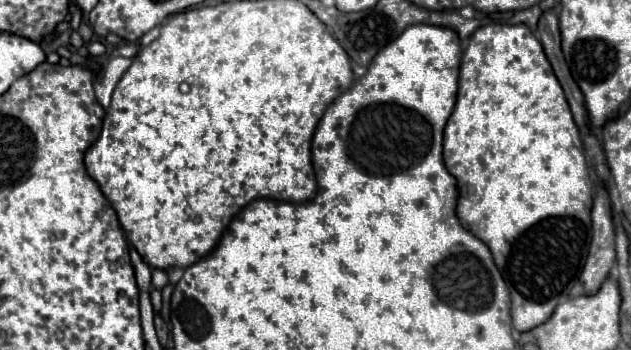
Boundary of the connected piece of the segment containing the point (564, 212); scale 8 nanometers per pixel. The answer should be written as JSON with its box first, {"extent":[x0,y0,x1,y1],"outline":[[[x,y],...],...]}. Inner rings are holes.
{"extent":[443,22,593,332],"outline":[[[492,22],[486,26],[481,26],[475,30],[469,38],[469,46],[463,52],[459,67],[459,92],[457,92],[457,104],[447,120],[445,126],[445,142],[443,142],[443,160],[447,170],[455,176],[457,188],[459,188],[459,198],[457,198],[457,218],[461,220],[463,228],[467,228],[471,234],[475,234],[479,240],[483,240],[491,254],[493,260],[499,268],[499,272],[505,278],[505,284],[511,294],[511,318],[513,318],[513,328],[517,332],[529,332],[529,328],[535,328],[537,324],[543,324],[549,320],[553,314],[553,308],[561,304],[561,300],[569,300],[573,288],[579,282],[579,276],[583,272],[587,252],[589,252],[589,242],[591,242],[591,208],[593,208],[593,182],[589,174],[589,164],[583,152],[583,142],[579,136],[579,128],[573,122],[569,104],[565,100],[563,88],[559,80],[553,74],[553,68],[543,52],[541,42],[533,36],[533,32],[525,24],[511,24]]]}

